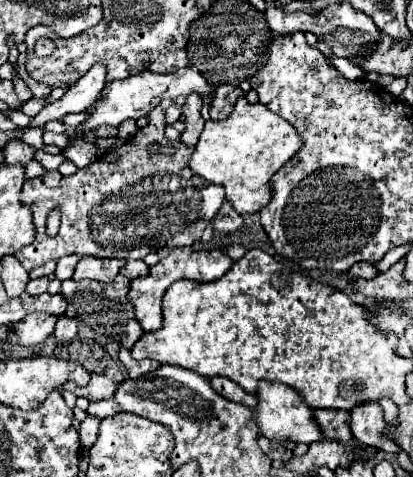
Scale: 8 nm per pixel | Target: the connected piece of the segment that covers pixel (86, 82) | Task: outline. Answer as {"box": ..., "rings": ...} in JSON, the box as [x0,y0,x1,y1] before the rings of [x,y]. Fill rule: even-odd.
{"box":[30,65,106,127],"rings":[[[94,65],[64,93],[64,97],[44,105],[44,109],[32,119],[30,127],[42,127],[48,121],[62,119],[66,113],[82,113],[84,109],[88,109],[88,105],[92,105],[92,101],[96,101],[104,85],[106,85],[106,69],[104,65]]]}

